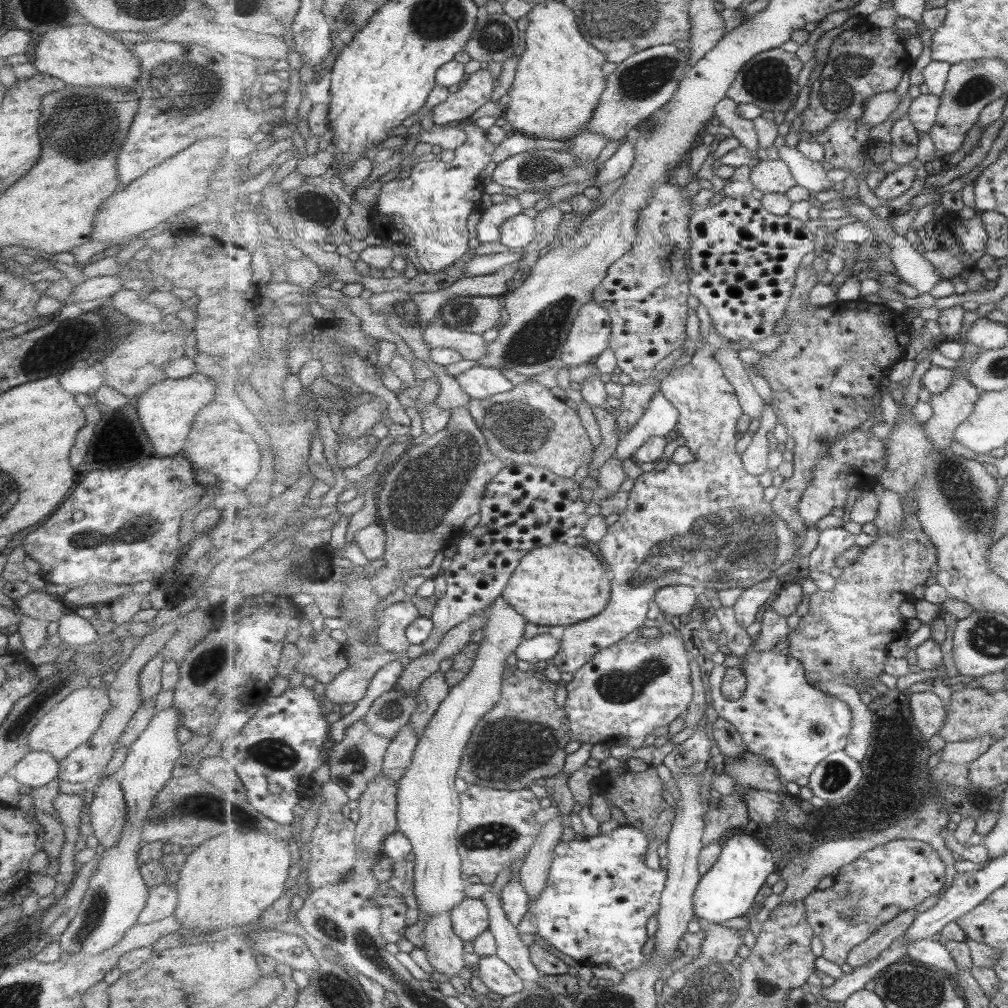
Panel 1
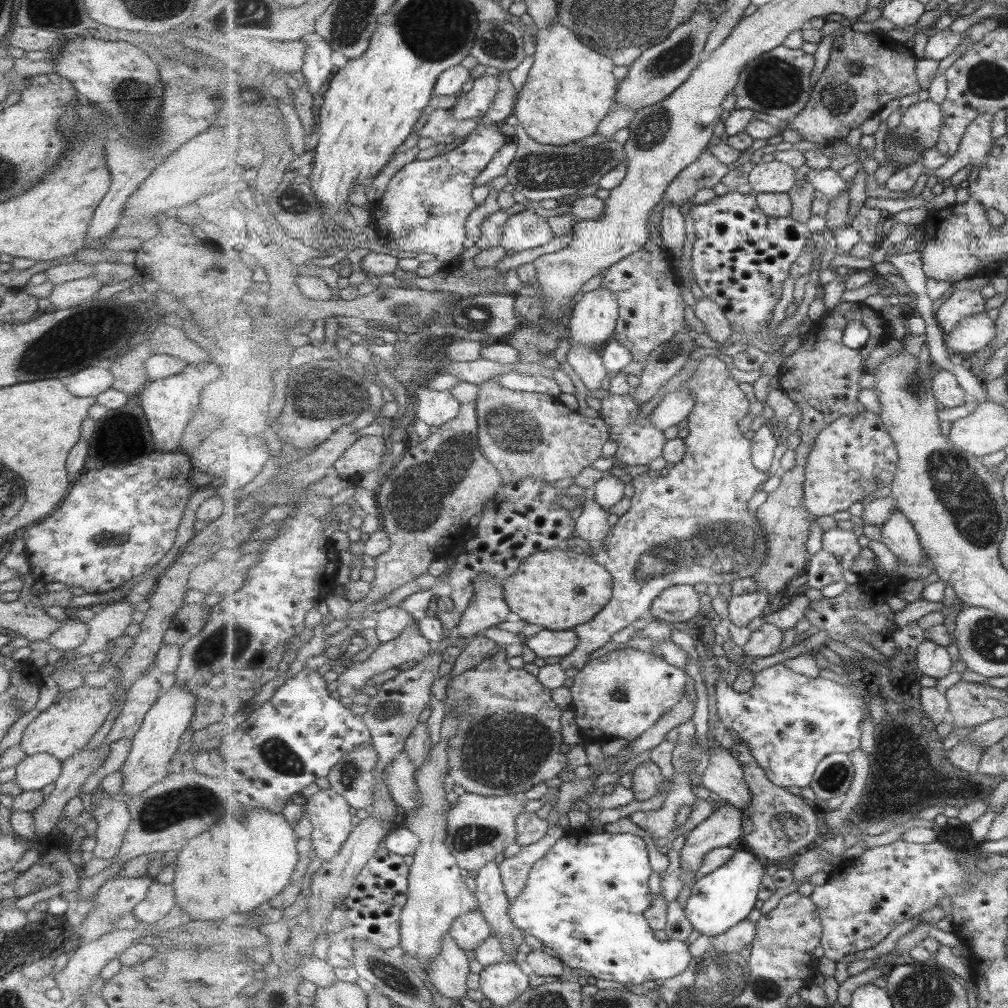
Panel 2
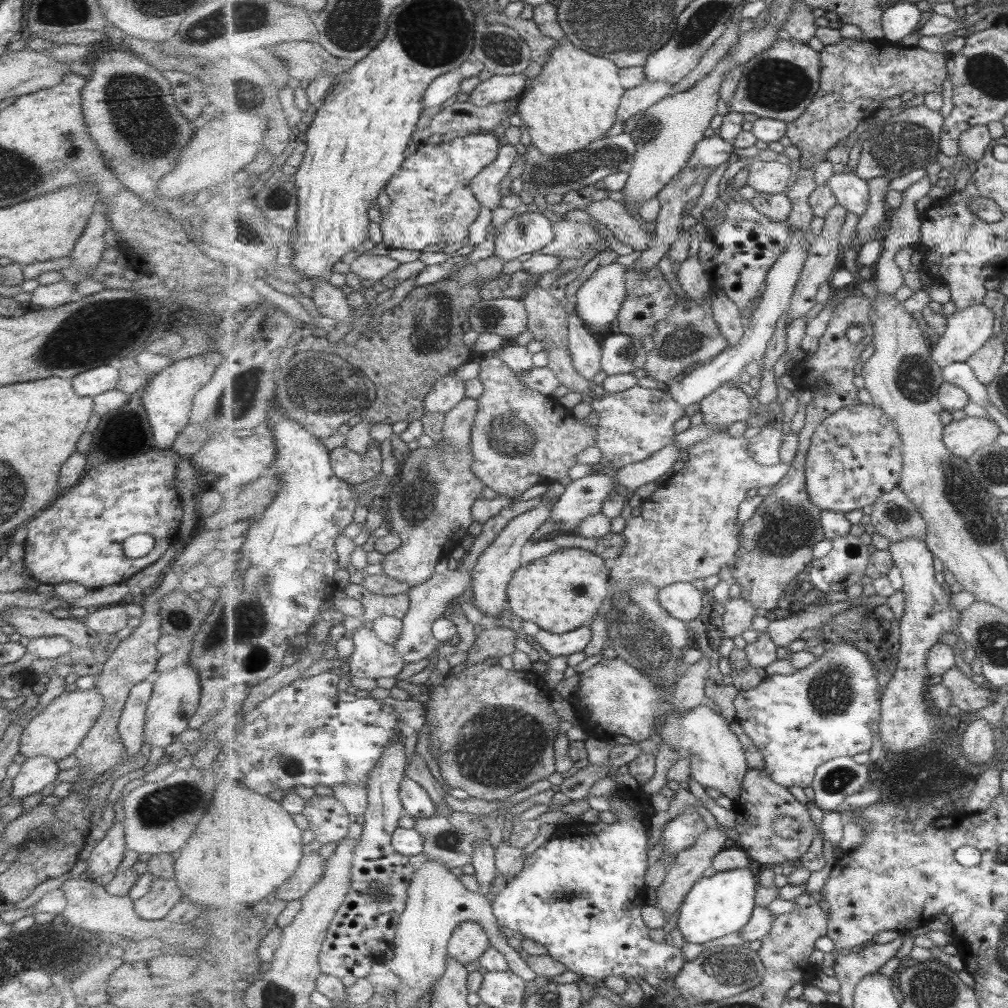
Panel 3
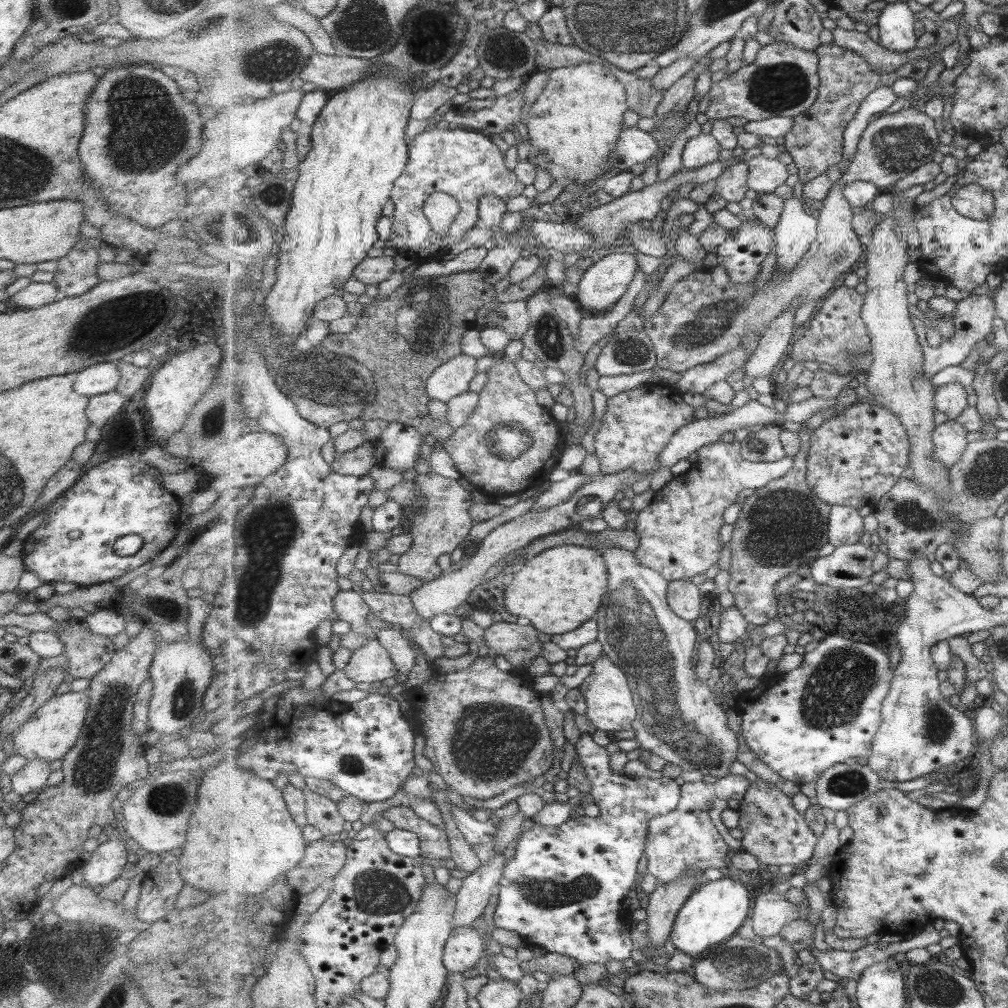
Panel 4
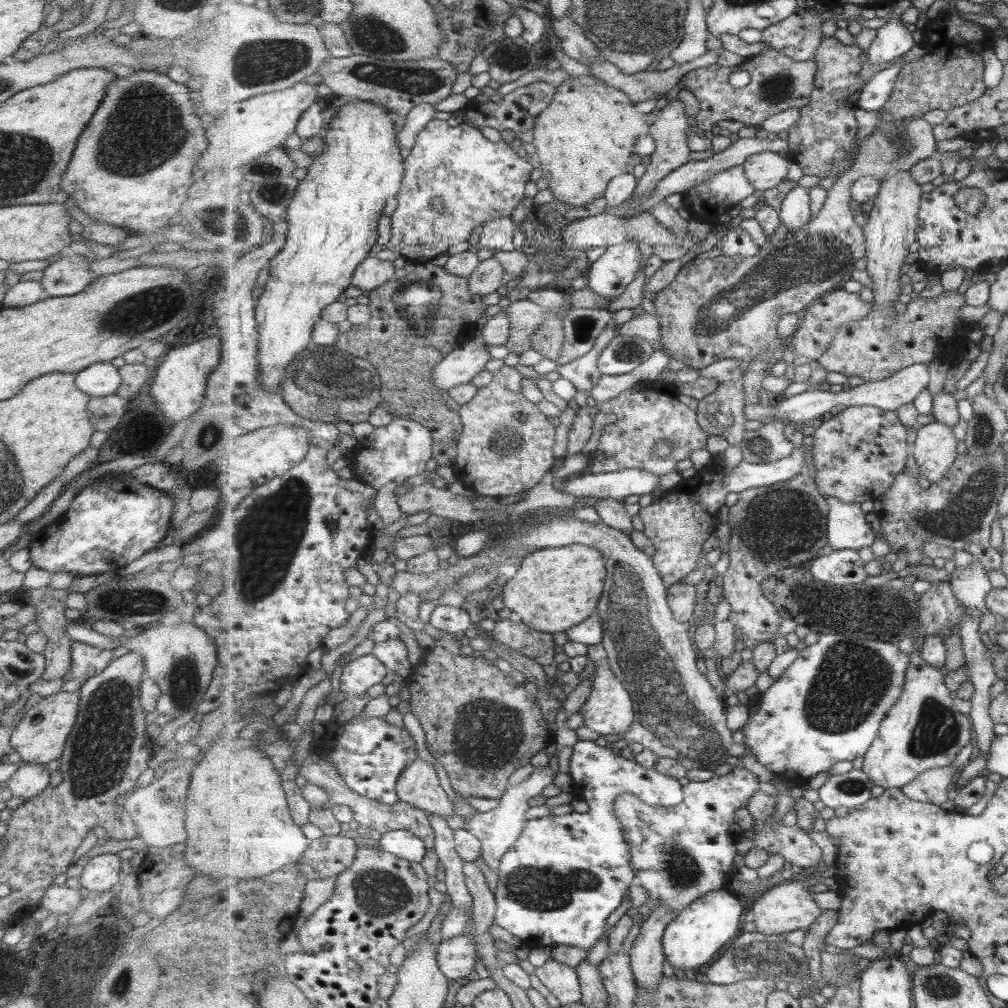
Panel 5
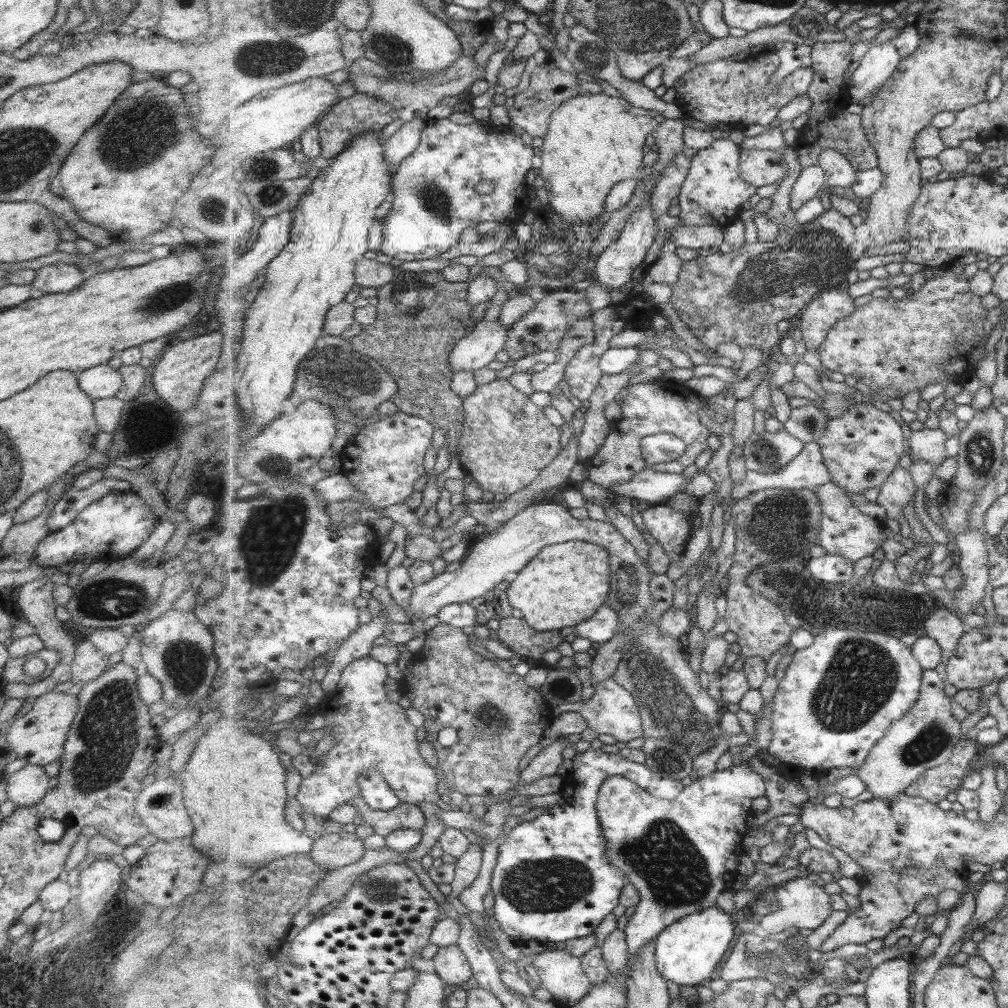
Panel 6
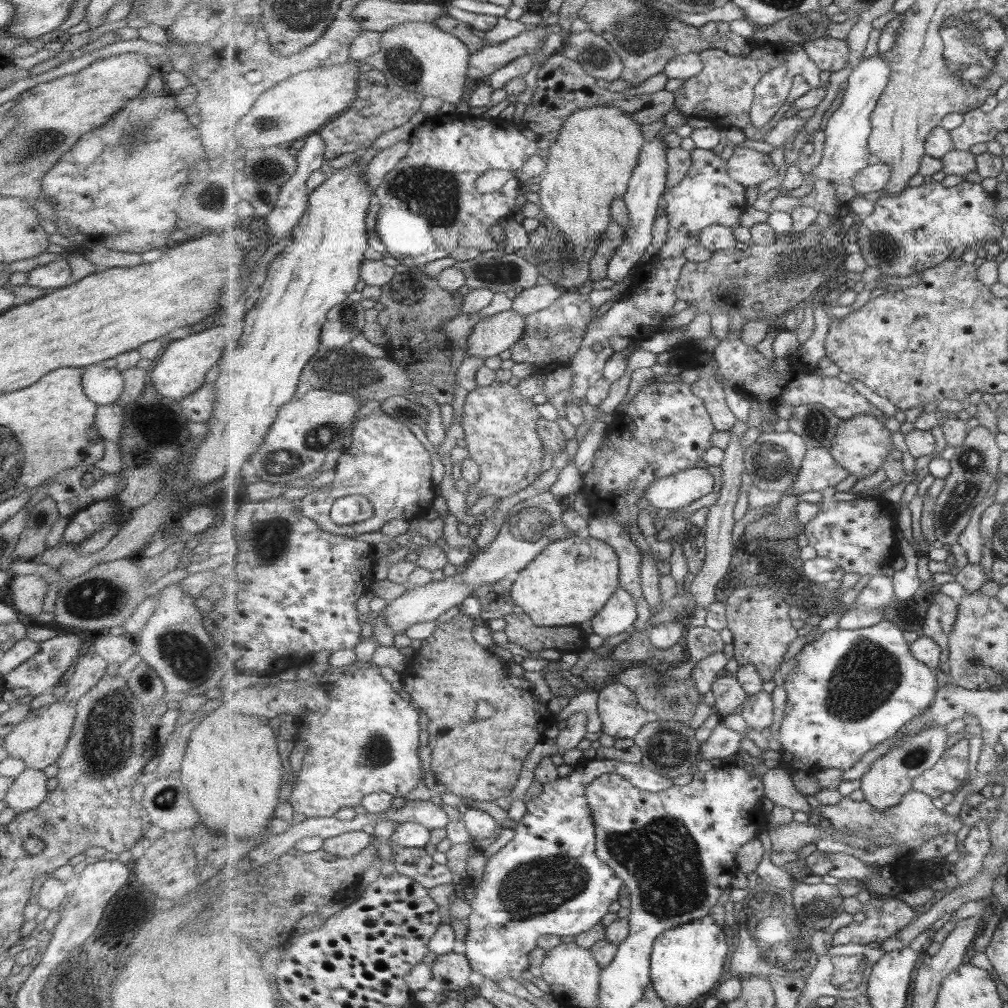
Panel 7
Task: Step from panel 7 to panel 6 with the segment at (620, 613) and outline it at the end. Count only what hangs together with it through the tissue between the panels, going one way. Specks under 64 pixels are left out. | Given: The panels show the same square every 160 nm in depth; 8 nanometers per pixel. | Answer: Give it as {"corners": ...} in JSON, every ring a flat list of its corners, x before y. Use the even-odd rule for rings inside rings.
{"corners":[[603,606,591,620,576,626,578,636,602,644,609,642,617,634,617,628,619,615,609,606]]}

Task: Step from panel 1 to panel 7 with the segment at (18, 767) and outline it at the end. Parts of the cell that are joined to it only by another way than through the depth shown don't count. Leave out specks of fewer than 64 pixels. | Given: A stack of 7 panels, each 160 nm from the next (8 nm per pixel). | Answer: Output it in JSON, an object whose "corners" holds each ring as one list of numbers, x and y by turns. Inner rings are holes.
{"corners":[[26,768,8,786,4,803,15,813,36,807,48,793,45,789,47,777,43,771]]}

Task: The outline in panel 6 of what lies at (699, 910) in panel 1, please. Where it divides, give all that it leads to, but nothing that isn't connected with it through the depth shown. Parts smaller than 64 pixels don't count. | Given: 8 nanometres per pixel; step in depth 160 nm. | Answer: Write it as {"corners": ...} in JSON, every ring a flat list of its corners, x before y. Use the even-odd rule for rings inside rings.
{"corners":[[716,905,674,922,657,936,656,959,661,974,679,986,707,984,727,954,737,930,736,918]]}

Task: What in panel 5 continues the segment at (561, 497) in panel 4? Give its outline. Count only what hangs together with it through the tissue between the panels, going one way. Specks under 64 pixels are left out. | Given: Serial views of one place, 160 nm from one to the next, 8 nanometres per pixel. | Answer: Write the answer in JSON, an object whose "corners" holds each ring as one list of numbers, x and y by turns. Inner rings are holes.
{"corners":[[625,469,615,472,568,478,562,492,571,496,592,496,598,499,620,500,627,496,651,494,659,486,659,477,645,469]]}

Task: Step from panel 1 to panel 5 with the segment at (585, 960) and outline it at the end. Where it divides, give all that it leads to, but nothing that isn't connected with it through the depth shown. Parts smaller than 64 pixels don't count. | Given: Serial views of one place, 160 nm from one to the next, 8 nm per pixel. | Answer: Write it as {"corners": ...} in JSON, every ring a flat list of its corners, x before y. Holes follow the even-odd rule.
{"corners":[[579,739,579,744,575,746,575,756,573,756,573,760,571,760,571,776,573,776,573,780,575,780,572,785,572,793,584,800,590,809,585,813,571,811,570,813,561,816,553,815,546,816,545,818,538,818,537,820,528,820,519,841,517,841,515,847,507,851,507,854,503,857,500,869,497,872,499,877,495,894,498,909,496,912,495,924,508,930,512,935,517,936,524,946,530,948,536,946,551,946,554,948,559,945,567,945,591,950,591,948,605,936,605,932,607,932,607,918,623,904,625,895,630,892,630,888,633,885,636,873,633,870,632,865,632,848,627,844,627,840,625,840,626,834,624,831,624,824,620,821,620,818,616,813,616,800,618,799,618,796,621,796,624,792,630,792,637,796,637,798,640,798,654,807,677,806,681,804,684,799,684,786,681,786,679,780,676,778,661,774,656,768,645,768,635,759,628,760,627,758,623,758,620,754,615,754,611,748,598,746,593,740]]}

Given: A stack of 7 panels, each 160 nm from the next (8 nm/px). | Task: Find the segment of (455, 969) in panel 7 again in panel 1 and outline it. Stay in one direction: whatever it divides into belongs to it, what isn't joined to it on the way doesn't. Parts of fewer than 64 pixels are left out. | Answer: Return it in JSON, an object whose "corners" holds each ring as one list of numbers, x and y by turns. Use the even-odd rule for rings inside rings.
{"corners":[[467,897,452,908,454,930,465,942,472,942,490,928,490,910,481,898]]}

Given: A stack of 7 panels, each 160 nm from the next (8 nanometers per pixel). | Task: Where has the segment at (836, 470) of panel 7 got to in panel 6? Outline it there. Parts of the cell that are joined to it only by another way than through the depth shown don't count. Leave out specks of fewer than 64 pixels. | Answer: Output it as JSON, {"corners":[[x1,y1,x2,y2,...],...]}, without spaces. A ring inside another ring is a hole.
{"corners":[[818,441,804,443,804,449,787,466,774,473,760,473,748,470,742,481,732,483,731,496,735,500,755,494,763,489,816,489,825,482,832,481,821,445]]}

